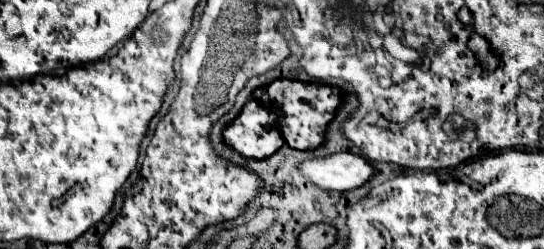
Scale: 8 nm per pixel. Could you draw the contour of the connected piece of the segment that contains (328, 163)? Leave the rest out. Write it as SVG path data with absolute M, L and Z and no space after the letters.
M334 153L328 157L306 159L298 171L316 187L326 191L350 191L360 187L374 173L372 165L354 153Z

